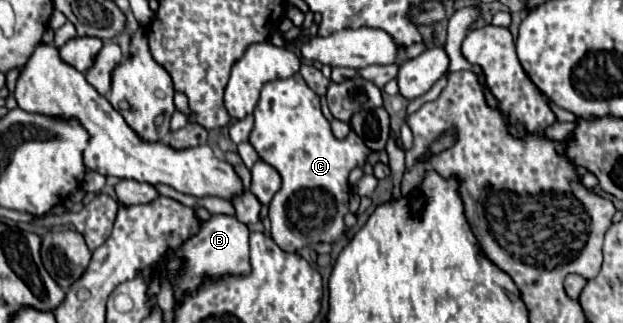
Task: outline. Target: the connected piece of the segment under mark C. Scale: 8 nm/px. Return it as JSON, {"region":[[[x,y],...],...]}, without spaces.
{"region":[[[293,74],[291,78],[273,80],[265,84],[253,116],[255,116],[255,128],[249,136],[249,142],[255,146],[261,160],[271,164],[283,178],[281,190],[273,196],[269,204],[273,240],[285,252],[297,252],[303,246],[311,246],[319,242],[327,242],[327,244],[337,242],[345,232],[343,218],[349,212],[349,192],[351,192],[349,172],[357,166],[367,164],[371,148],[361,140],[361,136],[355,134],[355,130],[351,130],[349,136],[343,140],[337,140],[333,136],[331,126],[321,112],[319,96],[305,84],[301,74]]]}

